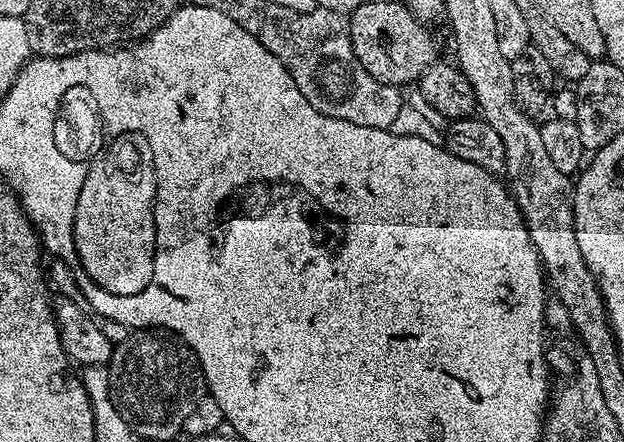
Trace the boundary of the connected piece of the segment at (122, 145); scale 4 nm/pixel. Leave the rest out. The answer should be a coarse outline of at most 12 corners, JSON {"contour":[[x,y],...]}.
{"contour":[[123,140],[73,222],[81,266],[118,296],[155,261],[151,156]]}

